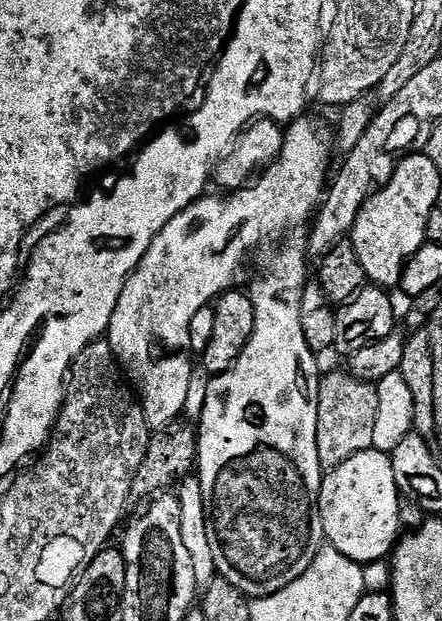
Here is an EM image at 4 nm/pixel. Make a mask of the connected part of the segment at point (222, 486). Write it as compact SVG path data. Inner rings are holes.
M310 116L290 123L283 135L283 147L278 159L266 167L258 181L234 191L230 196L219 196L223 198L204 196L169 220L169 224L147 249L141 264L127 278L105 335L116 362L126 367L126 377L145 412L148 426L152 431L164 429L184 413L186 389L189 388L193 369L193 351L189 340L189 324L193 324L193 316L236 285L235 277L250 250L257 249L262 242L279 242L288 237L271 271L249 288L255 309L255 330L231 368L224 374L212 377L203 416L197 422L197 477L204 494L216 575L231 582L233 588L240 590L248 600L268 598L293 584L293 580L297 580L297 576L313 564L325 542L321 516L317 512L325 473L317 456L321 369L315 363L315 351L305 344L305 332L301 332L301 296L309 281L309 251L304 235L291 233L303 225L306 227L314 219L329 186L327 169L330 166L331 146L322 128ZM235 570L243 578L236 578Z

